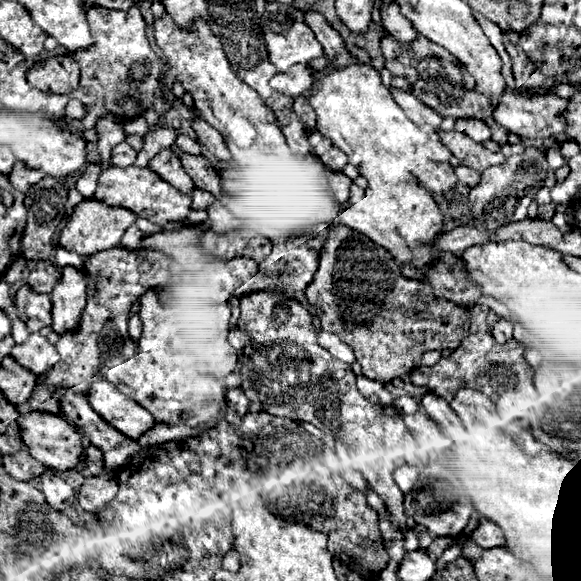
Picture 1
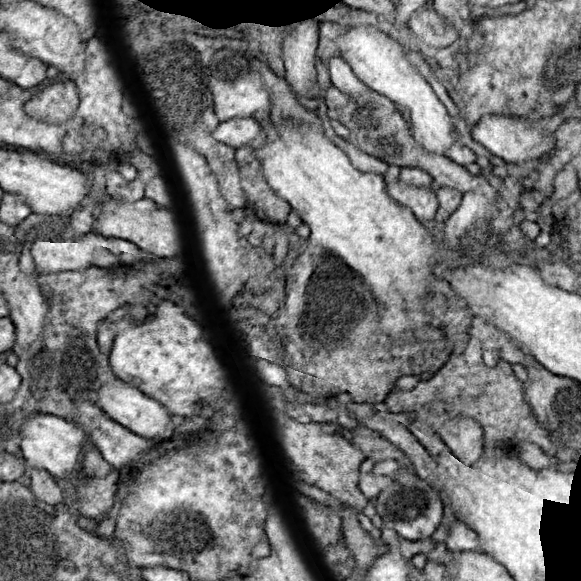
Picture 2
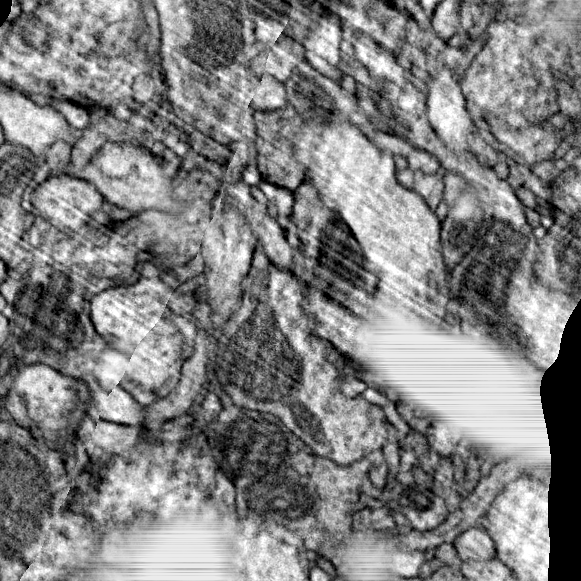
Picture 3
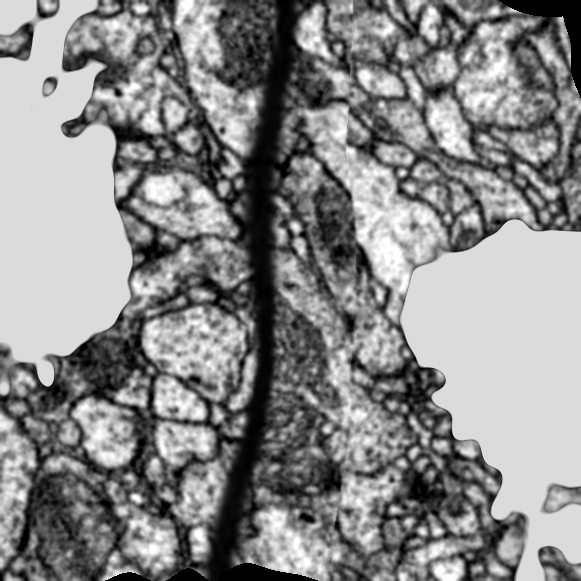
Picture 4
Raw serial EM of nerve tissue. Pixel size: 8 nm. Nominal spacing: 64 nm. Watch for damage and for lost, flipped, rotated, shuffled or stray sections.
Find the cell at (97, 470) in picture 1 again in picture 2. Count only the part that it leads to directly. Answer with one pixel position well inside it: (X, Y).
(95, 468)

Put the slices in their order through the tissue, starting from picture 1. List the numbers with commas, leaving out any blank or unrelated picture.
1, 2, 3, 4

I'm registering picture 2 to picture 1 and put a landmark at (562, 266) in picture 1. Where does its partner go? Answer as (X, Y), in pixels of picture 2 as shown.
(550, 284)

